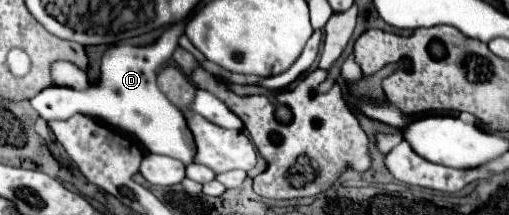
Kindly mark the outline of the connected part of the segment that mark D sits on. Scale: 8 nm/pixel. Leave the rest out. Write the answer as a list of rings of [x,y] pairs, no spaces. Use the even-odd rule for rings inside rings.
[[[171,25],[153,45],[135,47],[135,45],[113,45],[105,51],[101,59],[101,79],[97,85],[87,91],[75,91],[65,87],[47,87],[39,95],[31,99],[31,107],[45,119],[69,119],[75,113],[91,115],[99,121],[105,121],[111,127],[127,131],[135,135],[149,153],[167,155],[183,161],[185,165],[193,163],[197,153],[193,135],[187,127],[185,115],[179,107],[175,107],[157,87],[157,69],[163,67],[171,59],[171,53],[179,45],[177,39],[183,33],[185,25]]]

